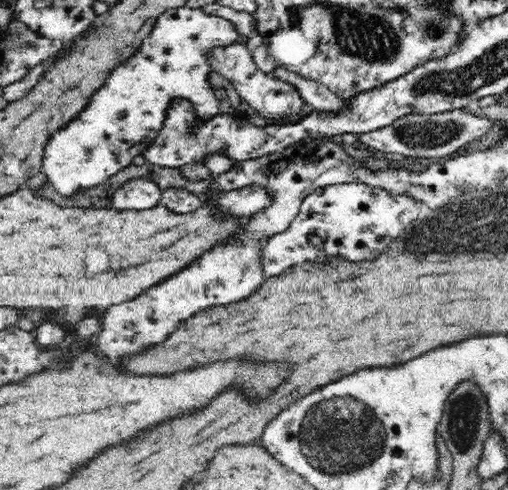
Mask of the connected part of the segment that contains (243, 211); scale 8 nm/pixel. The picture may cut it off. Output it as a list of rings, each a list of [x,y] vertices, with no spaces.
[[[250,185],[239,189],[228,191],[227,193],[216,196],[216,205],[224,213],[232,215],[249,215],[270,206],[272,204],[272,195],[266,187],[260,185]]]

